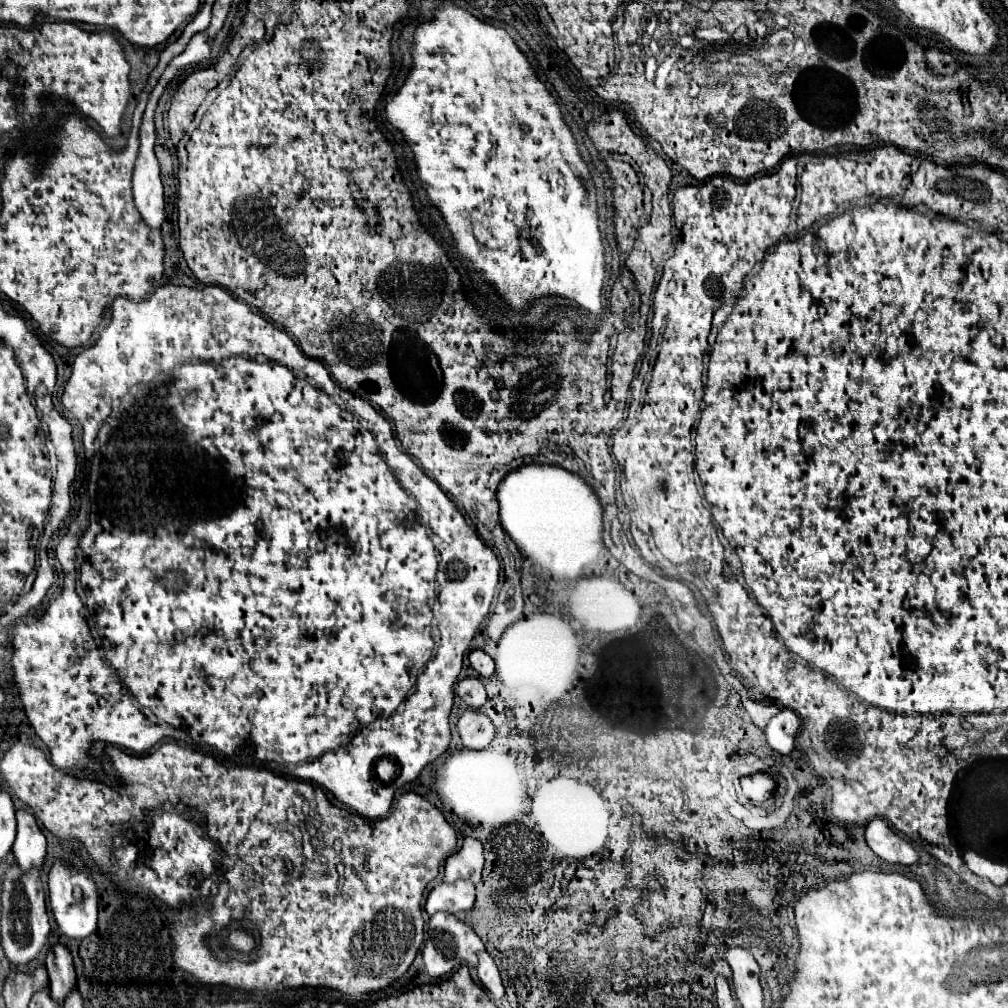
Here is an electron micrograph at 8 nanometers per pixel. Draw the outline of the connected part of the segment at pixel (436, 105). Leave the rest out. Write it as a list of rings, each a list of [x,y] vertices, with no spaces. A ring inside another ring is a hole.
[[[443,2],[435,10],[435,20],[427,22],[427,24],[421,24],[415,30],[411,74],[407,76],[403,88],[395,94],[393,102],[387,104],[385,114],[387,114],[387,120],[397,130],[401,130],[407,144],[415,152],[419,178],[421,178],[421,182],[427,190],[429,200],[441,210],[441,214],[447,222],[447,230],[453,234],[459,252],[463,254],[463,258],[467,258],[473,264],[475,270],[481,272],[483,280],[489,282],[507,304],[511,304],[511,308],[527,310],[527,306],[533,300],[537,300],[541,296],[547,296],[547,294],[557,294],[557,296],[575,300],[577,306],[581,306],[583,310],[589,310],[591,314],[601,312],[601,308],[603,308],[601,306],[601,288],[603,288],[603,280],[605,280],[605,268],[603,268],[605,266],[605,256],[603,256],[603,244],[601,244],[601,234],[599,234],[595,190],[593,190],[593,184],[589,180],[589,168],[577,152],[577,142],[575,142],[569,126],[563,120],[563,114],[561,114],[561,108],[559,108],[557,100],[547,92],[545,84],[535,76],[527,58],[519,52],[519,48],[515,46],[515,42],[509,38],[509,34],[503,28],[495,28],[491,24],[485,24],[485,22],[477,20],[475,16],[471,16],[469,12],[465,12],[463,8],[457,8],[451,2]],[[527,218],[529,218],[529,224],[531,224],[531,230],[533,230],[533,236],[535,236],[535,246],[539,246],[541,252],[543,252],[539,256],[535,256],[533,260],[523,260],[521,254],[519,254],[519,246],[517,246],[519,232],[525,228]]]

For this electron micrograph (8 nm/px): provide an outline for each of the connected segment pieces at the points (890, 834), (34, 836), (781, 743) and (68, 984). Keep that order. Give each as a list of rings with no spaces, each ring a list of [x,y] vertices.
[[[875,818],[865,826],[867,846],[889,864],[917,864],[919,854],[915,848],[901,838],[883,818]]]
[[[17,810],[17,836],[13,844],[13,854],[23,872],[29,868],[41,868],[45,860],[45,836],[39,830],[33,814],[27,810]]]
[[[785,708],[771,718],[769,726],[763,732],[773,750],[777,750],[779,754],[789,754],[795,746],[795,734],[799,726],[801,726],[799,716],[793,710]]]
[[[55,944],[53,948],[49,948],[45,966],[49,972],[51,996],[59,1004],[63,1004],[67,992],[75,986],[75,968],[73,968],[73,958],[69,948],[63,944]]]

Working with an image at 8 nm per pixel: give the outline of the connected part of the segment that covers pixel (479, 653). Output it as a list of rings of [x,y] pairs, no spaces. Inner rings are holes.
[[[471,650],[469,652],[469,662],[483,678],[489,678],[493,674],[493,670],[495,670],[493,658],[487,652],[483,652],[483,650]]]

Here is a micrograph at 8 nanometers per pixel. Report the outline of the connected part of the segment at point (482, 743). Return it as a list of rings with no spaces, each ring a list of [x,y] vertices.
[[[465,710],[457,722],[457,730],[463,746],[473,750],[483,750],[495,736],[495,726],[487,714],[477,710]]]

